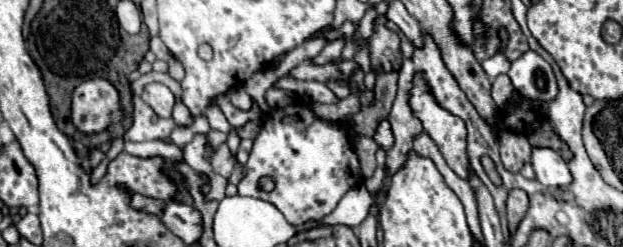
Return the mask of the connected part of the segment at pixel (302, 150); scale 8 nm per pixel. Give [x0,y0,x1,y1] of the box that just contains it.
[237,100,361,228]

